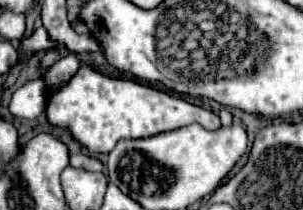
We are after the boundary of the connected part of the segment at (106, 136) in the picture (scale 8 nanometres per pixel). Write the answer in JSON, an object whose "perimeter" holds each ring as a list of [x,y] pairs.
{"perimeter":[[[81,65],[63,87],[47,87],[45,99],[49,125],[69,129],[71,137],[91,153],[109,153],[119,139],[145,139],[193,123],[199,123],[207,131],[221,129],[221,119],[213,111],[171,97],[139,81],[107,77],[89,65]]]}

